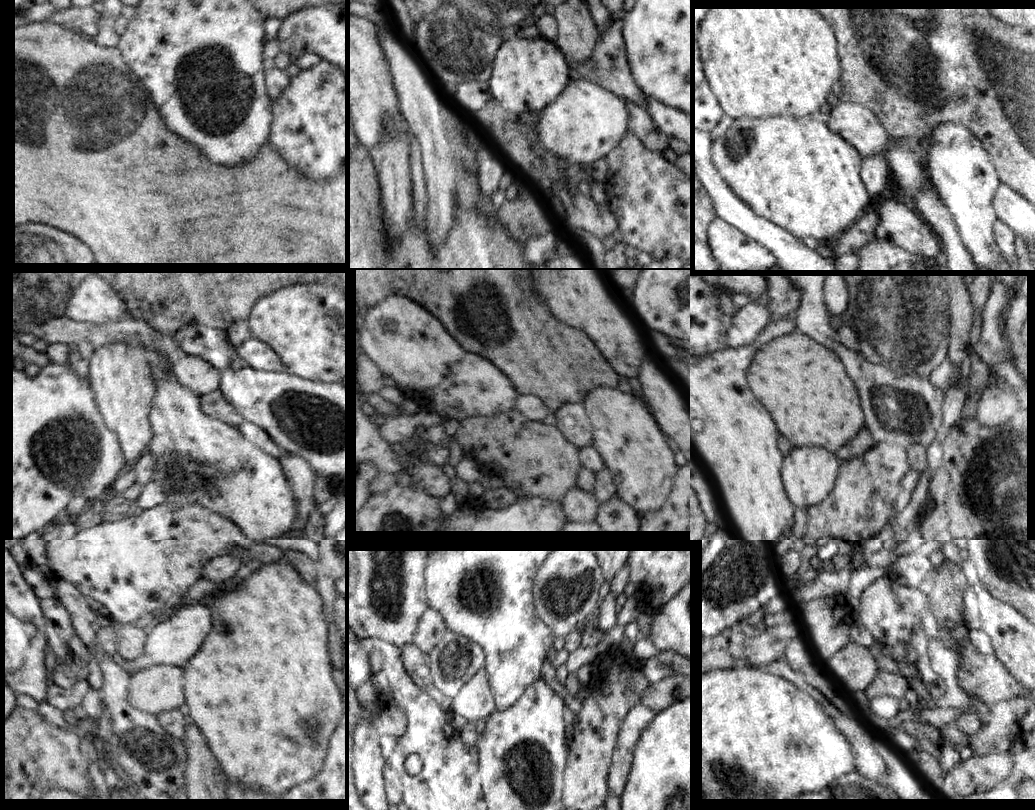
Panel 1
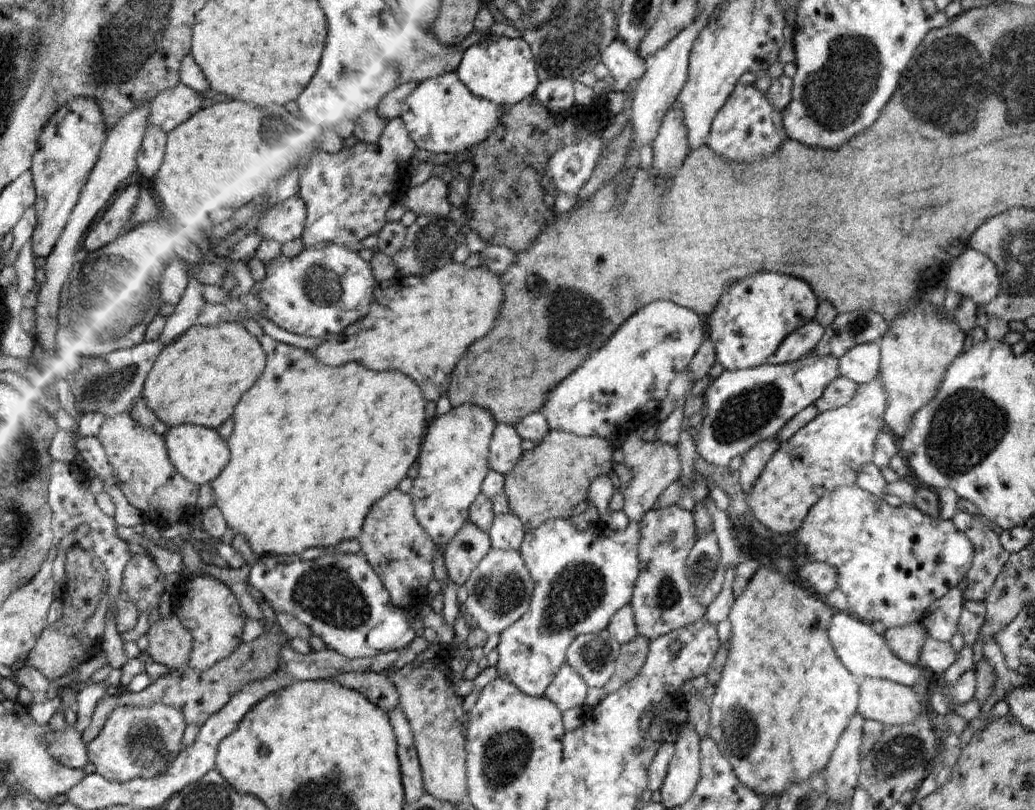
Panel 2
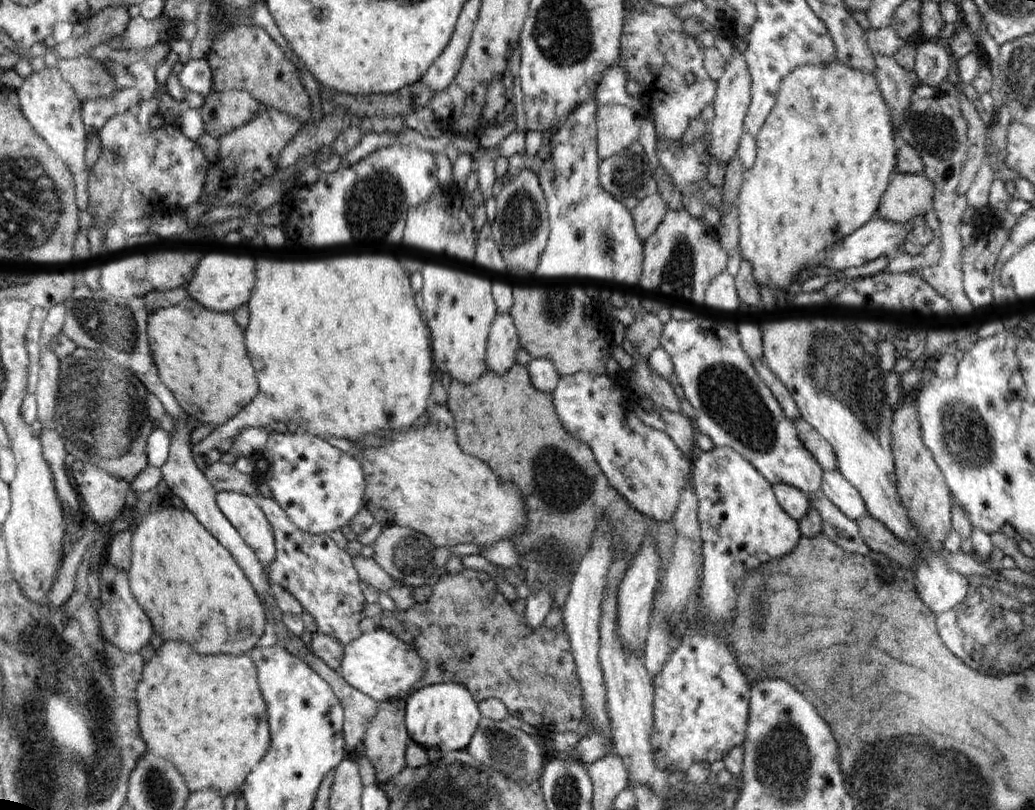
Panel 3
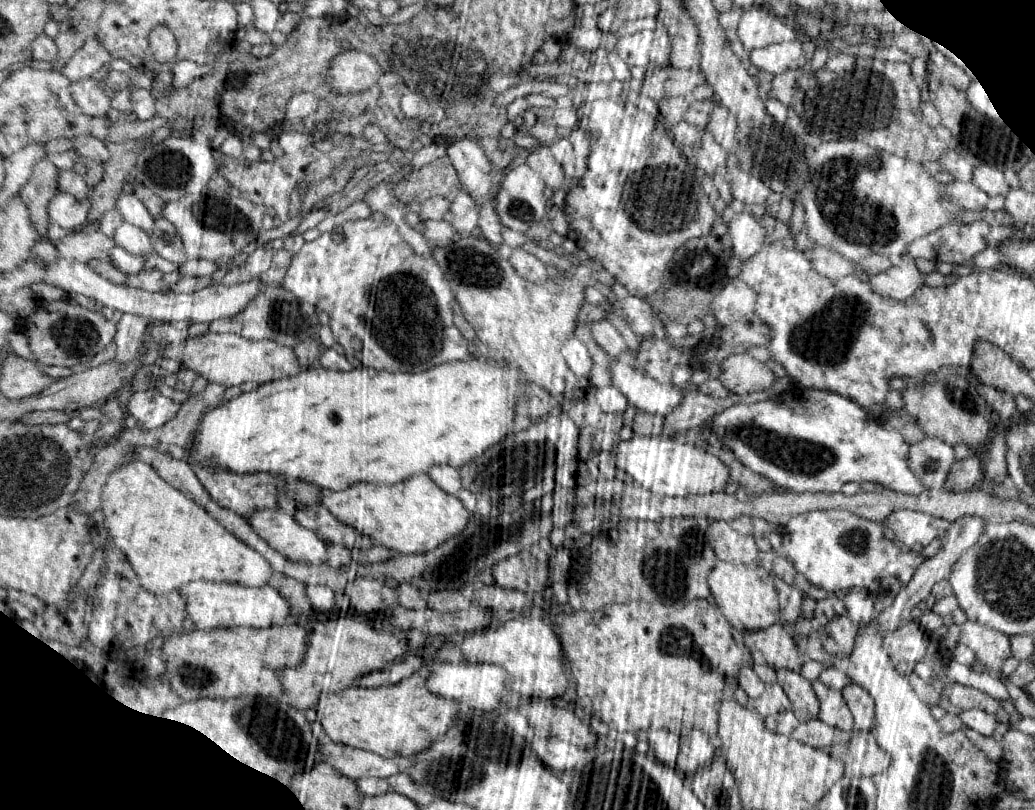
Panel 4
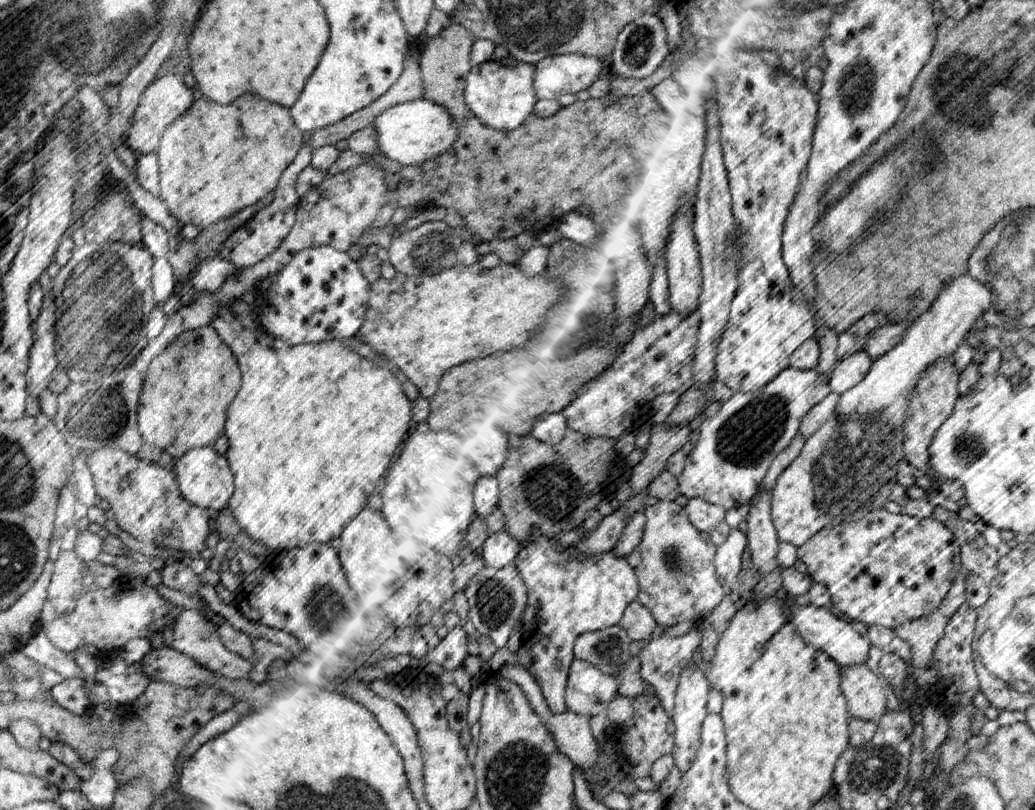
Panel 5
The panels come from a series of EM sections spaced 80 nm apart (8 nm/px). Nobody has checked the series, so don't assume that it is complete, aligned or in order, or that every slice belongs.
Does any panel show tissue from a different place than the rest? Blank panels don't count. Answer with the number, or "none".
4

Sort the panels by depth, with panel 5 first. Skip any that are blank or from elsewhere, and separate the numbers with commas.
5, 3, 1, 2

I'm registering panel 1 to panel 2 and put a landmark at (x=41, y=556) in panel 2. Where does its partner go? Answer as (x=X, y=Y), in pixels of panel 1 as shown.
(x=984, y=577)

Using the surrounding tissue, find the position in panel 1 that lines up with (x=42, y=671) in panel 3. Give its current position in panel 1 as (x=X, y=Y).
(x=939, y=73)

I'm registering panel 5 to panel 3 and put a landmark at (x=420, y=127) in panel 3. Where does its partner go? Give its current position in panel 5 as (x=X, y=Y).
(x=378, y=669)

